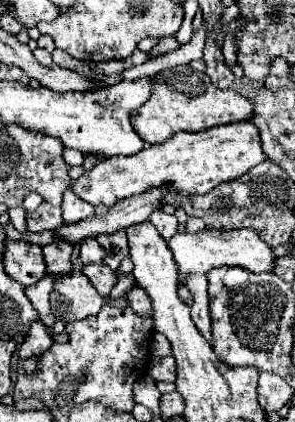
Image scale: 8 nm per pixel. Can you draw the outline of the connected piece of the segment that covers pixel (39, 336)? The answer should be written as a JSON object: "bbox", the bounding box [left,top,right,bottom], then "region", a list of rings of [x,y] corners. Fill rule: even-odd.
{"bbox":[19,318,53,358],"region":[[[37,318],[37,320],[31,322],[31,326],[29,326],[29,332],[27,332],[27,336],[25,336],[25,340],[23,340],[21,348],[19,348],[19,356],[21,356],[21,358],[39,356],[39,354],[43,354],[47,348],[51,348],[51,344],[53,344],[53,338],[51,338],[47,326]]]}

